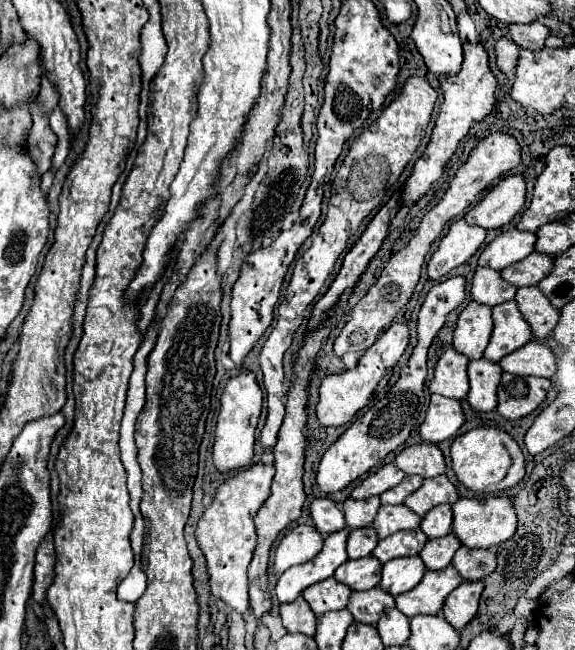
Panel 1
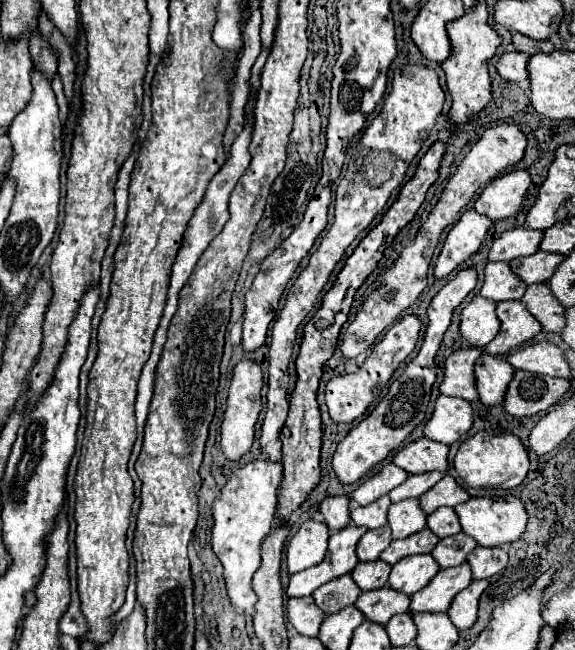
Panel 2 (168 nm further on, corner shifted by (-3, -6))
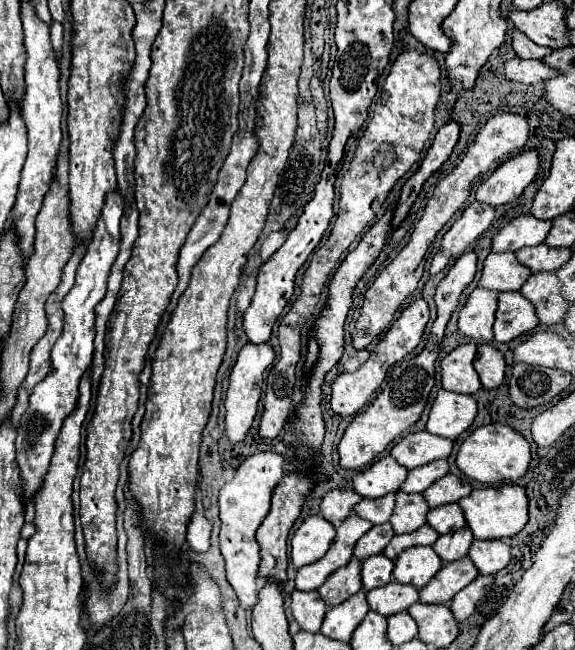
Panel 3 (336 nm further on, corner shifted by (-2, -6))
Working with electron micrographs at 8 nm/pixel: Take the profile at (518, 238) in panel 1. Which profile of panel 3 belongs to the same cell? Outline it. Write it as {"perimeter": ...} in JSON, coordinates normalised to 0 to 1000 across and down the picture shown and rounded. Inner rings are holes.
{"perimeter":[[[906,331],[889,337],[861,365],[857,365],[857,386],[899,386],[906,380],[937,377],[948,371],[958,352],[955,337],[930,337],[930,331]]]}

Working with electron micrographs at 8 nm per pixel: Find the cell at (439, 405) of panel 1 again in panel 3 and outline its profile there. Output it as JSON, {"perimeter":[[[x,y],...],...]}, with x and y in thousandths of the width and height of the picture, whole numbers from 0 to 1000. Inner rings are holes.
{"perimeter":[[[763,598],[746,635],[743,663],[788,678],[819,657],[826,638],[830,638],[830,617],[823,608]]]}

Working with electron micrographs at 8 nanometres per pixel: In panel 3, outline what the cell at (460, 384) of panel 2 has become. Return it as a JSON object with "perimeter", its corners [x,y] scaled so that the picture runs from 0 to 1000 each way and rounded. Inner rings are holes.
{"perimeter":[[[812,528],[788,537],[767,555],[767,577],[770,577],[770,598],[791,605],[826,605],[837,598],[830,571],[823,568],[823,552],[830,546],[830,531]]]}

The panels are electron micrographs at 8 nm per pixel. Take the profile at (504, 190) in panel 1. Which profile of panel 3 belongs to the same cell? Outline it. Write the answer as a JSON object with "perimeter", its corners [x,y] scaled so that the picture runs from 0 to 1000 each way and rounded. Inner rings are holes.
{"perimeter":[[[917,229],[875,251],[833,285],[830,309],[878,315],[896,309],[937,263],[937,232]]]}

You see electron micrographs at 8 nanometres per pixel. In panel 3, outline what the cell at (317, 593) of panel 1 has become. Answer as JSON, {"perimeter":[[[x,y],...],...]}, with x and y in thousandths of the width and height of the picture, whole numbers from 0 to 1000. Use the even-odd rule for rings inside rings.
{"perimeter":[[[610,857],[610,866],[603,872],[590,872],[558,903],[555,915],[572,934],[583,934],[617,915],[628,906],[628,863]]]}

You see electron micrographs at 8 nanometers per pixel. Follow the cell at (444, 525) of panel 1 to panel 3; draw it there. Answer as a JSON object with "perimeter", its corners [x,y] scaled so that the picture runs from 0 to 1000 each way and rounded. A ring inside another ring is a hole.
{"perimeter":[[[795,774],[757,780],[743,789],[743,805],[760,817],[760,820],[788,820],[809,811],[809,795],[805,786]]]}

